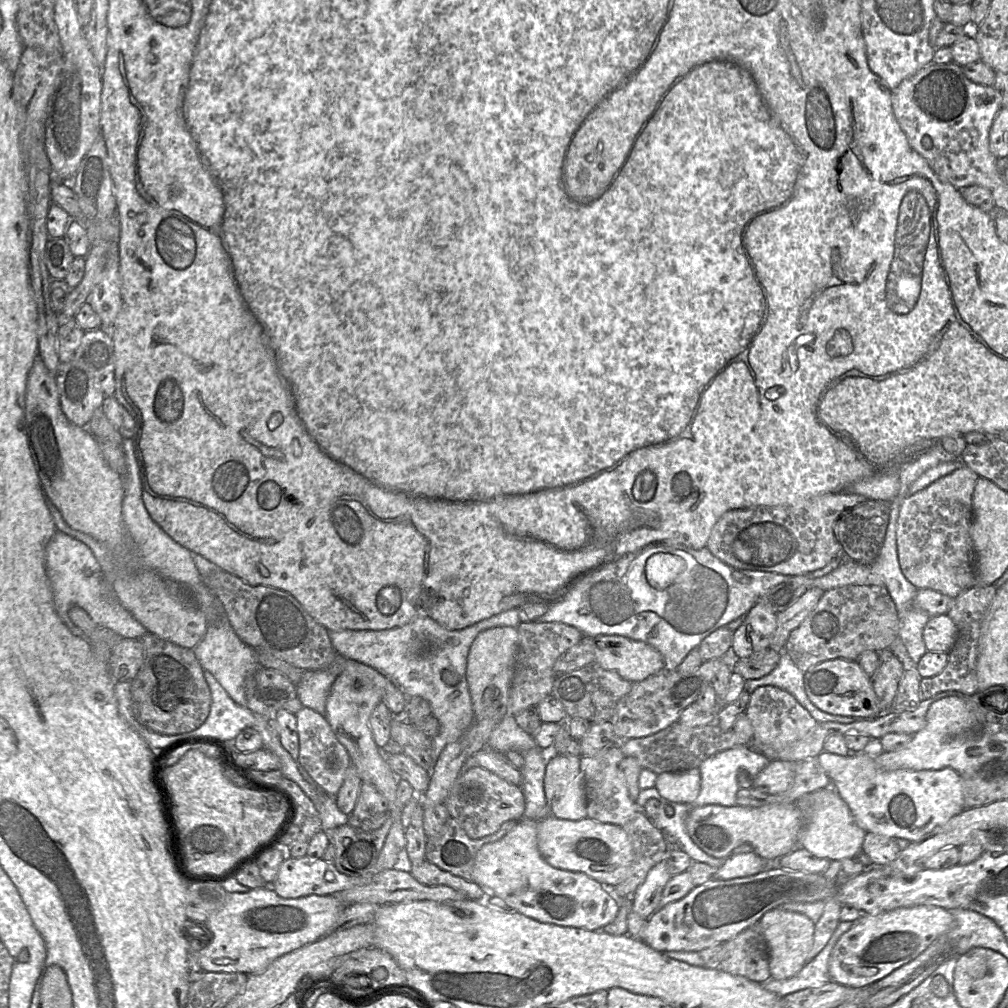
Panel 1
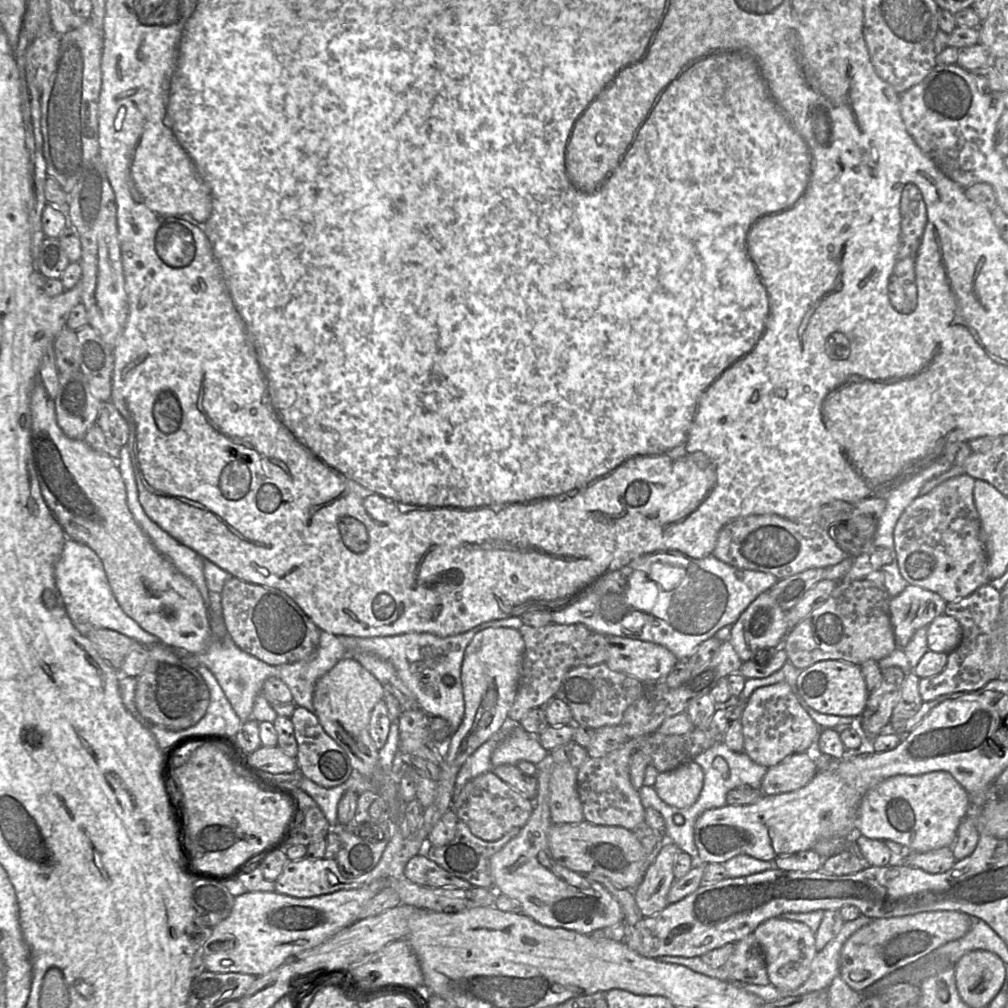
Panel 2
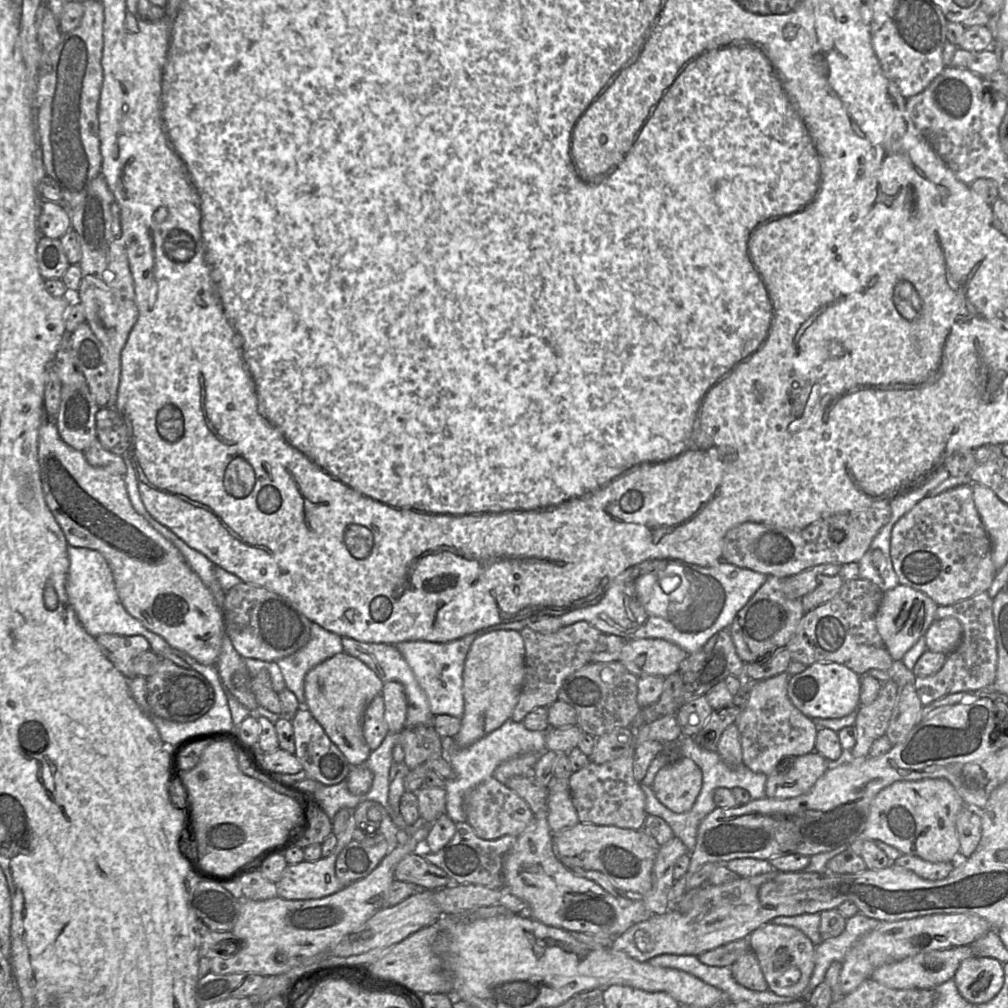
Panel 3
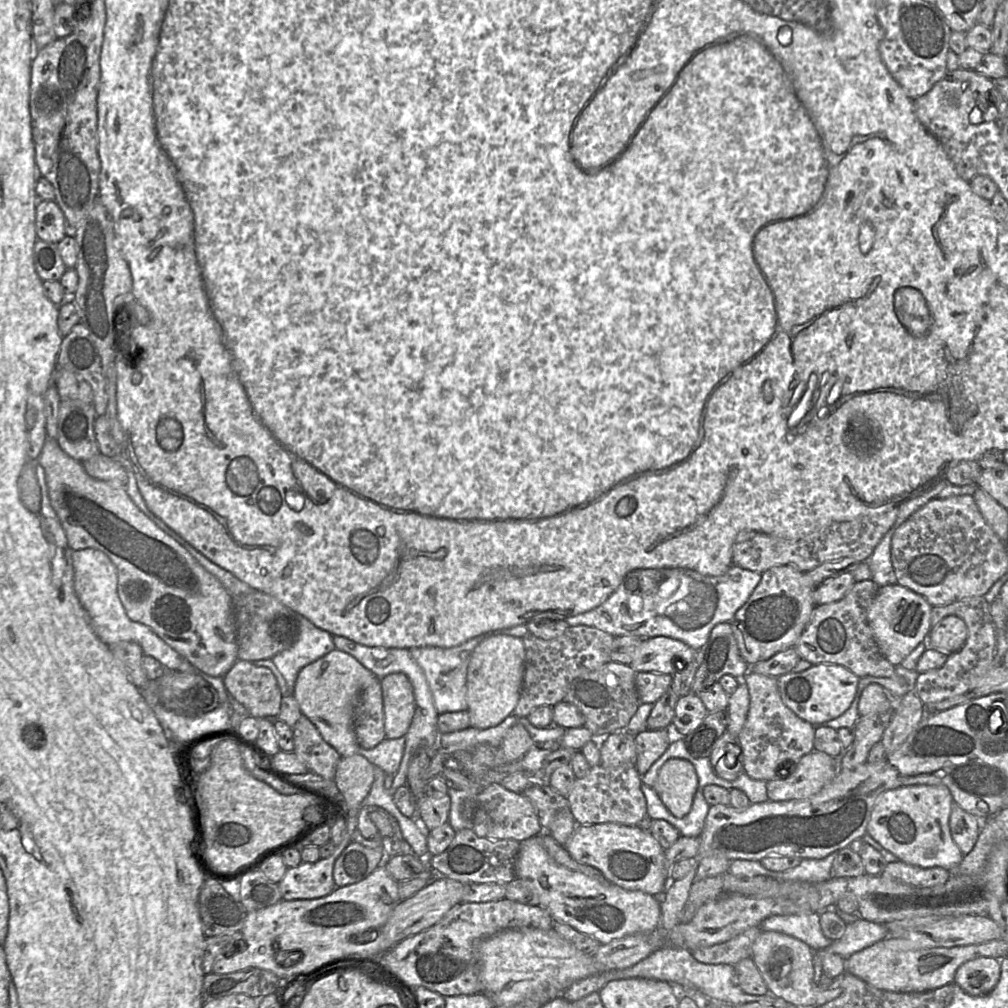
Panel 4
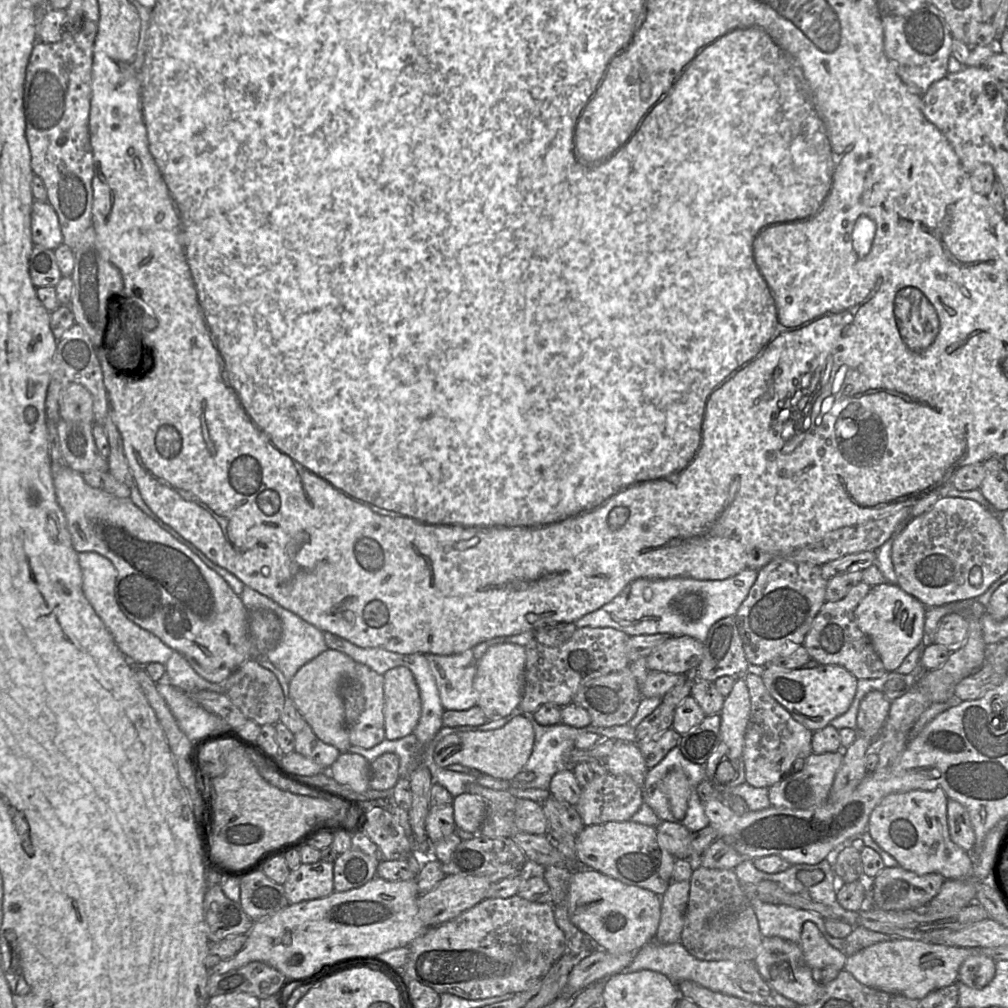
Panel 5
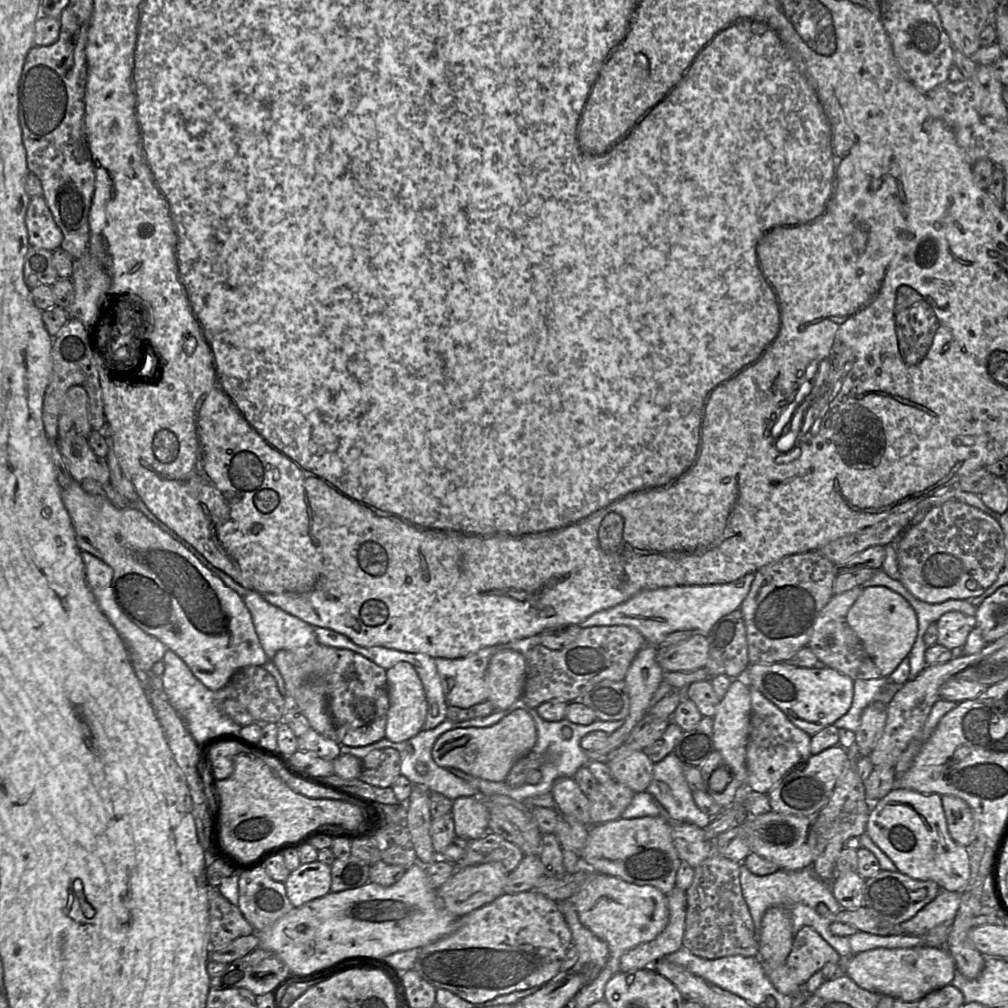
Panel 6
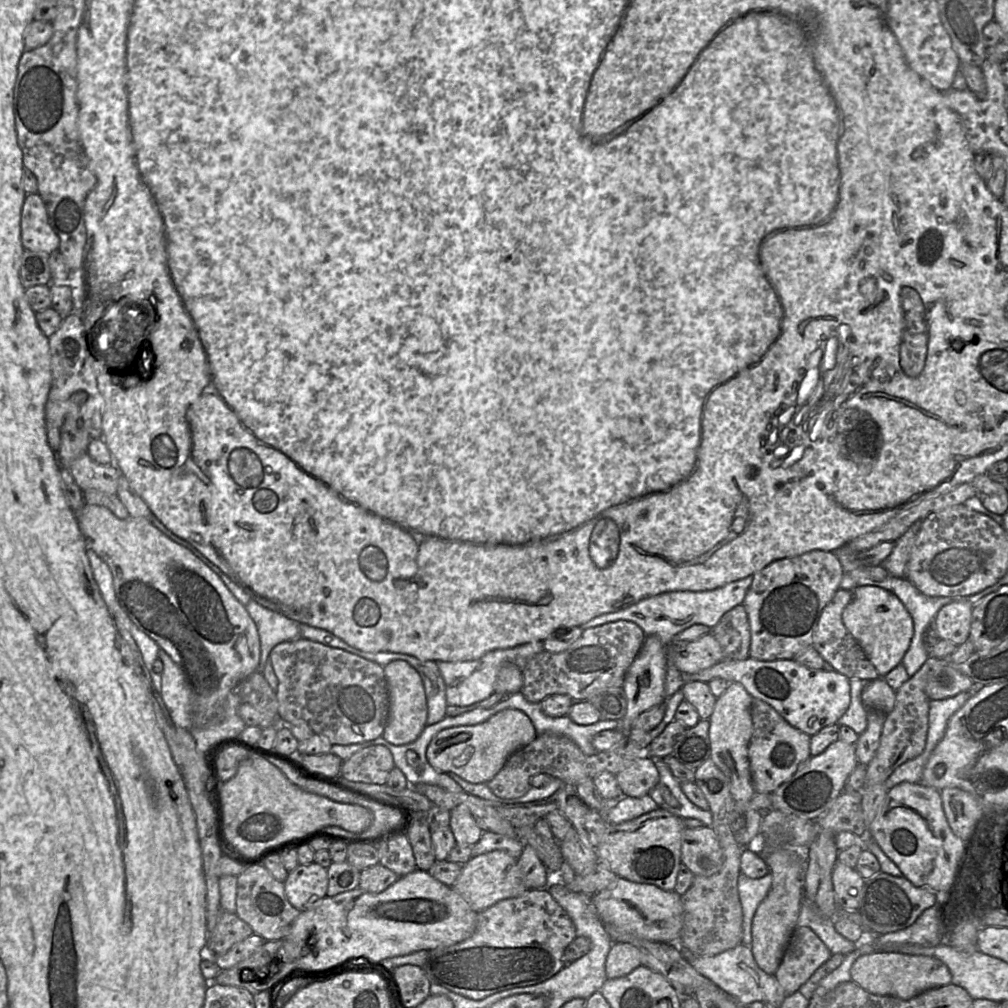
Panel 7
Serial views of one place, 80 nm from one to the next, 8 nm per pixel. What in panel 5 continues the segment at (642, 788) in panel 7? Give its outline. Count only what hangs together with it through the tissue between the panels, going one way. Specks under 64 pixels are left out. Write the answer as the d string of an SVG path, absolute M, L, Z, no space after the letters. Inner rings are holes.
M616 741L605 760L609 773L628 775L643 787L648 768L635 742Z

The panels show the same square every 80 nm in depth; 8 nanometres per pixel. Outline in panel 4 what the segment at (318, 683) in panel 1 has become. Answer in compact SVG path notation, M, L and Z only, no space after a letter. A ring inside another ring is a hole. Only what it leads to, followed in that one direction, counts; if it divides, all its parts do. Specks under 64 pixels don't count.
M296 614L296 616L299 625L299 633L296 641L290 648L279 652L271 658L286 681L289 695L293 694L298 673L303 667L336 649L332 635L329 632L315 626L311 621L300 614Z

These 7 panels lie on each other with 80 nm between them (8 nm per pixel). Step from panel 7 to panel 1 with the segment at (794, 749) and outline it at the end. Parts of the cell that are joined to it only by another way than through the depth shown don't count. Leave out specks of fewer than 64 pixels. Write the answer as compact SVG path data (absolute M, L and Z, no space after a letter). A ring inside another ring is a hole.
M761 686L750 696L745 711L753 727L751 746L772 747L783 749L790 743L802 739L817 721L789 692L775 686Z

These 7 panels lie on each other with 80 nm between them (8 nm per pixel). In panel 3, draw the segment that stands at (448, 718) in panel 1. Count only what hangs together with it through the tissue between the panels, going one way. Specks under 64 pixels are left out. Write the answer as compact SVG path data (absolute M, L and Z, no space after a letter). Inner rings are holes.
M520 620L486 627L459 639L446 643L429 641L402 641L394 645L410 666L420 687L426 694L433 715L446 714L462 718L464 714L463 671L470 646L474 640L485 633L498 630L521 631L526 627L526 621Z

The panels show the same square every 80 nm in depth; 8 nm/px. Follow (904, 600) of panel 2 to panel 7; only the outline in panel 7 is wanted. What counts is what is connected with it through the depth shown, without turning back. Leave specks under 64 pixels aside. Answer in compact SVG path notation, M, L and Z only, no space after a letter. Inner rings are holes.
M858 586L852 590L853 597L844 608L842 620L858 642L867 658L875 666L880 677L885 677L902 662L913 636L913 619L892 592L877 586Z

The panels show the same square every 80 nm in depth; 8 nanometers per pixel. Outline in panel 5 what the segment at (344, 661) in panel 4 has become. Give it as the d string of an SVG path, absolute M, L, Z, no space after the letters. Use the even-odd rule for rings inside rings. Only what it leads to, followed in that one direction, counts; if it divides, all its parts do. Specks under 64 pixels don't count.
M327 649L304 664L288 682L289 697L316 736L323 742L347 752L351 746L345 726L345 711L340 686L356 662L338 650Z

